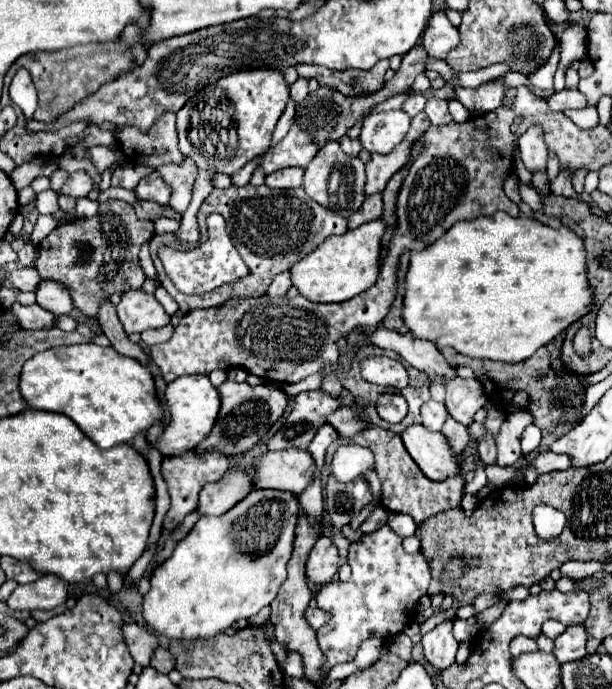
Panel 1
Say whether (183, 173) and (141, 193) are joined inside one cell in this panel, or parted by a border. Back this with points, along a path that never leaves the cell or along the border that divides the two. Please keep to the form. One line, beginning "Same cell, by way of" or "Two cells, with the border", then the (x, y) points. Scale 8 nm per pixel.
Two cells, with the border (155, 171), (164, 179), (164, 182), (166, 182), (166, 184), (168, 184), (168, 186), (170, 186), (171, 188), (171, 196), (168, 205)

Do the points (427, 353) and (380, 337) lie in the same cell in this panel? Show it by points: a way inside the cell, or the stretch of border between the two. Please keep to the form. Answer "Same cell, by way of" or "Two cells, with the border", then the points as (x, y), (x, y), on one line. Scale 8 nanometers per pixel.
Same cell, by way of (406, 346)

